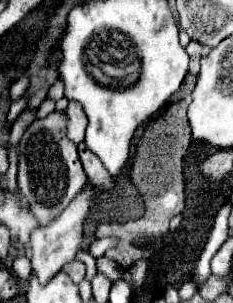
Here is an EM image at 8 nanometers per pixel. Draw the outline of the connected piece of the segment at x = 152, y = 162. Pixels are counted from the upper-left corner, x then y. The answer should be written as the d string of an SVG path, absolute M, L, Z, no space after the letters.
M189 97L183 101L177 101L169 105L157 119L149 123L149 127L143 131L137 147L131 169L143 169L143 171L129 171L131 183L137 187L145 201L145 213L139 219L129 219L127 223L105 223L95 229L95 237L117 237L119 243L113 249L107 249L105 257L113 259L119 267L127 269L137 259L141 259L141 249L135 245L135 239L139 237L163 237L169 231L169 221L173 215L181 213L185 207L185 193L183 193L183 157L191 143L191 129L187 125L187 105Z

